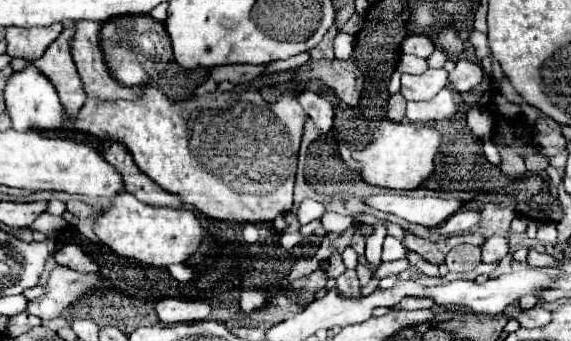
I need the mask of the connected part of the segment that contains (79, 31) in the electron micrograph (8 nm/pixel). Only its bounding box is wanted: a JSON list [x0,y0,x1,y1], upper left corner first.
[72,22,144,100]

